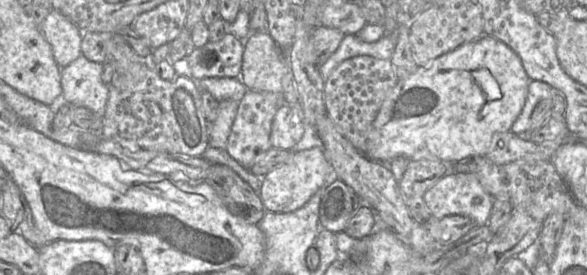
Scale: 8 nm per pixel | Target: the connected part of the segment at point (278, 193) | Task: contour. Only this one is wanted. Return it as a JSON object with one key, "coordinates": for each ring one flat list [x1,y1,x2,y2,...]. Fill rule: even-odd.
{"coordinates":[[322,147,293,150,293,155,265,175,260,198,267,212,292,212,303,205,332,178,331,166]]}

